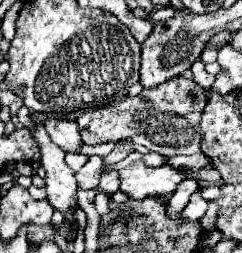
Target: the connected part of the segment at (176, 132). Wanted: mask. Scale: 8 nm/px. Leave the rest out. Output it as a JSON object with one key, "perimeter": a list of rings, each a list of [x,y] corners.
{"perimeter":[[[177,75],[175,79],[169,79],[159,87],[143,89],[135,97],[123,97],[119,103],[109,103],[107,107],[91,107],[91,111],[83,111],[75,119],[75,123],[81,129],[83,143],[87,145],[115,143],[123,137],[129,137],[137,145],[143,145],[159,155],[195,155],[201,151],[199,119],[205,103],[207,95],[203,87]]]}

